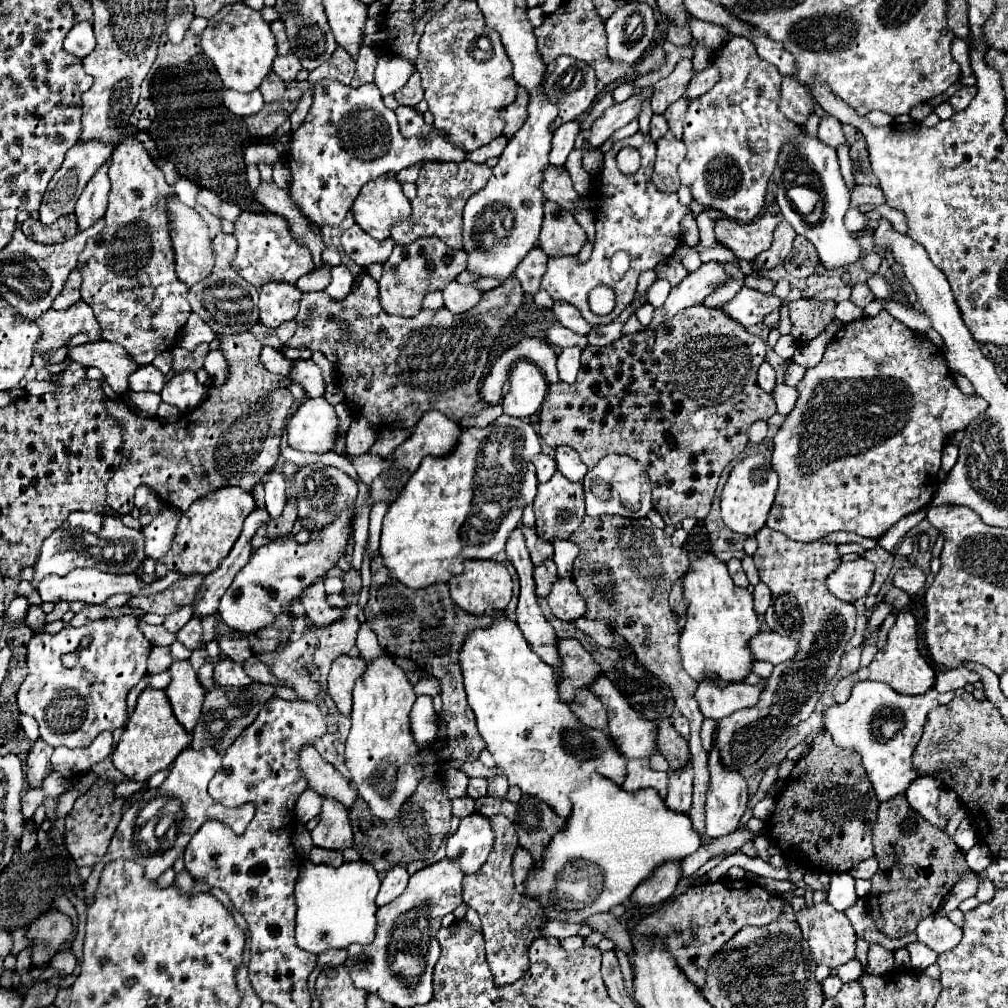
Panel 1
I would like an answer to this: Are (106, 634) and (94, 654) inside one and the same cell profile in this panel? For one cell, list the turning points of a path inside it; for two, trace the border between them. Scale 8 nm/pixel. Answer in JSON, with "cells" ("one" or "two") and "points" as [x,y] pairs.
{"cells":"one","points":[[93,650]]}

